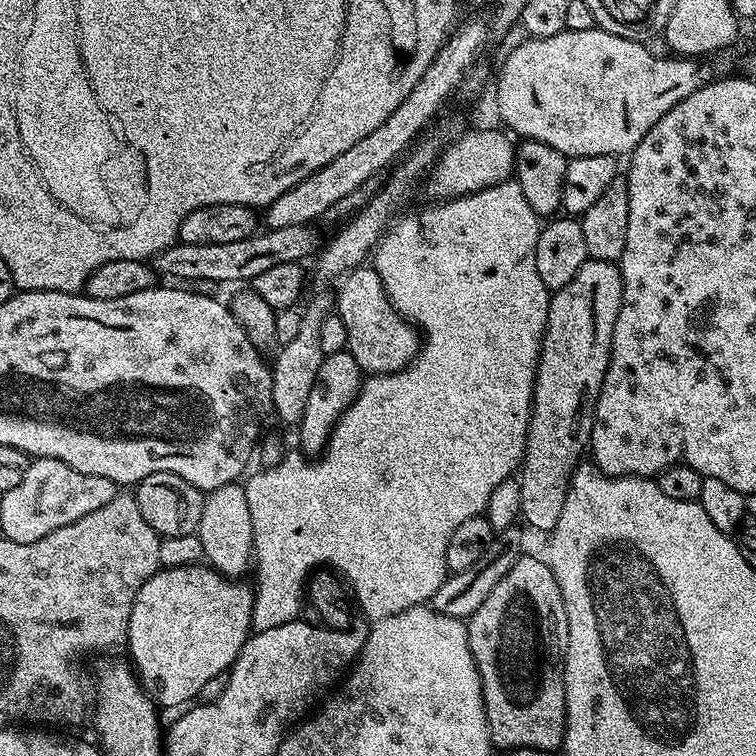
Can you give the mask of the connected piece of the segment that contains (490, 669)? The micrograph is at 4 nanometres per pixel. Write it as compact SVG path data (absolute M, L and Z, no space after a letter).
M521 555L466 623L493 745L505 750L533 748L546 754L557 751L566 730L562 650L568 647L568 623L551 563Z

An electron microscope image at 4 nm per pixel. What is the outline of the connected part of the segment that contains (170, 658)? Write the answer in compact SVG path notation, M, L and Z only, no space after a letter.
M199 563L180 565L177 568L161 567L138 590L128 623L126 649L138 679L153 704L164 708L188 706L199 697L202 686L210 678L225 675L240 656L242 646L248 641L252 626L253 589L217 572L211 566Z

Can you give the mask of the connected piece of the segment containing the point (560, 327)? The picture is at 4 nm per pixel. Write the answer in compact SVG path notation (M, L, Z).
M589 258L582 270L578 270L578 274L566 282L566 286L551 293L548 301L548 321L544 342L540 346L540 364L536 367L536 385L532 395L532 417L528 423L522 471L518 476L523 523L528 523L544 534L551 533L558 526L558 518L562 518L562 506L566 506L572 474L582 463L583 456L580 455L583 452L585 455L592 438L592 417L596 415L596 399L610 362L614 322L618 322L623 289L620 269L613 261Z

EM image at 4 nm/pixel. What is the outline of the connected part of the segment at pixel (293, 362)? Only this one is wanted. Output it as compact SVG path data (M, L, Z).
M331 295L316 296L302 308L302 326L293 340L279 345L275 353L276 361L271 361L272 369L272 412L284 424L299 425L306 410L306 398L314 387L314 378L318 378L318 366L324 361L324 351L318 342L318 333L322 331L322 322L333 311L334 300Z

